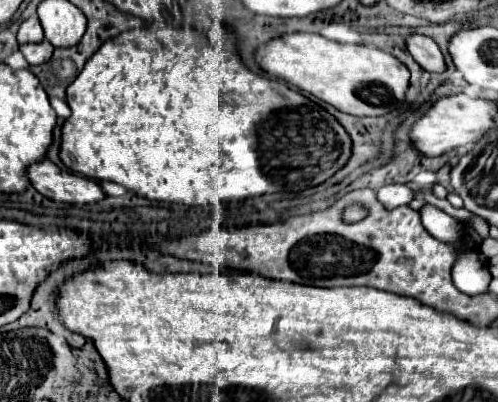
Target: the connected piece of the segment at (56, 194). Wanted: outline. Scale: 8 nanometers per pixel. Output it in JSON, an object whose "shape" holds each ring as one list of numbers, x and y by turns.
{"shape":[[42,158,38,164,30,164,26,176,34,190,56,202,88,204,104,198,104,192,98,186,98,182,62,170,56,164,52,164,48,158]]}

